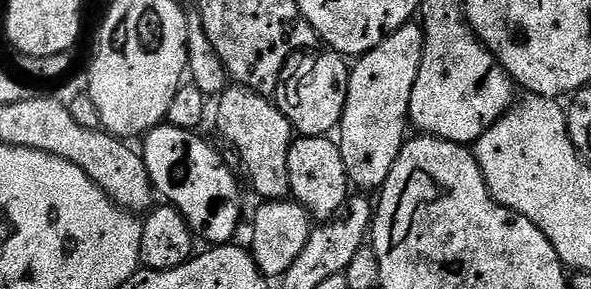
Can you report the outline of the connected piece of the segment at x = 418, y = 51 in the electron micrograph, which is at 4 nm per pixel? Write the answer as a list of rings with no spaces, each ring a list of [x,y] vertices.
[[[416,25],[400,26],[383,40],[383,44],[371,48],[371,52],[360,55],[354,61],[357,63],[352,63],[346,108],[339,125],[339,145],[349,181],[356,189],[357,186],[361,189],[358,191],[380,191],[406,144],[405,126],[410,125],[411,92],[425,51],[425,31]]]

